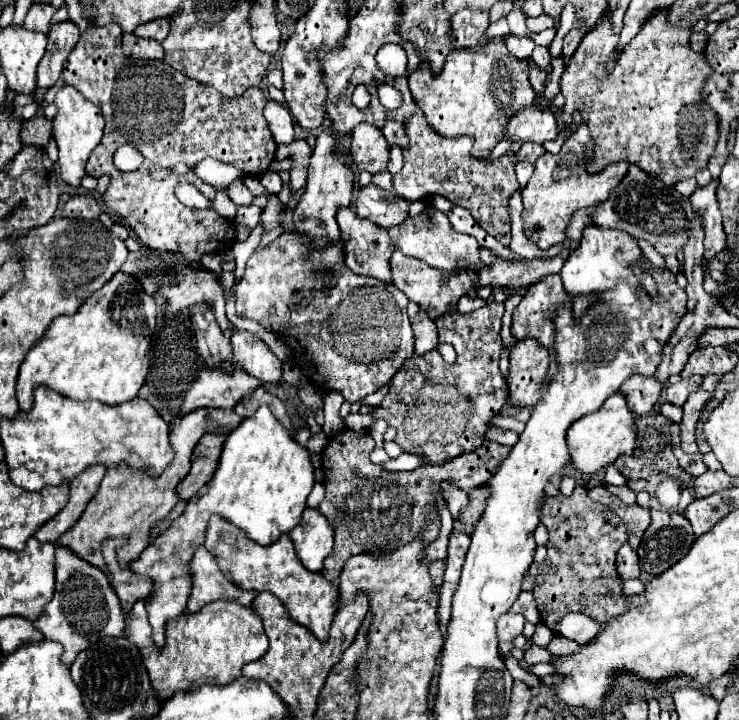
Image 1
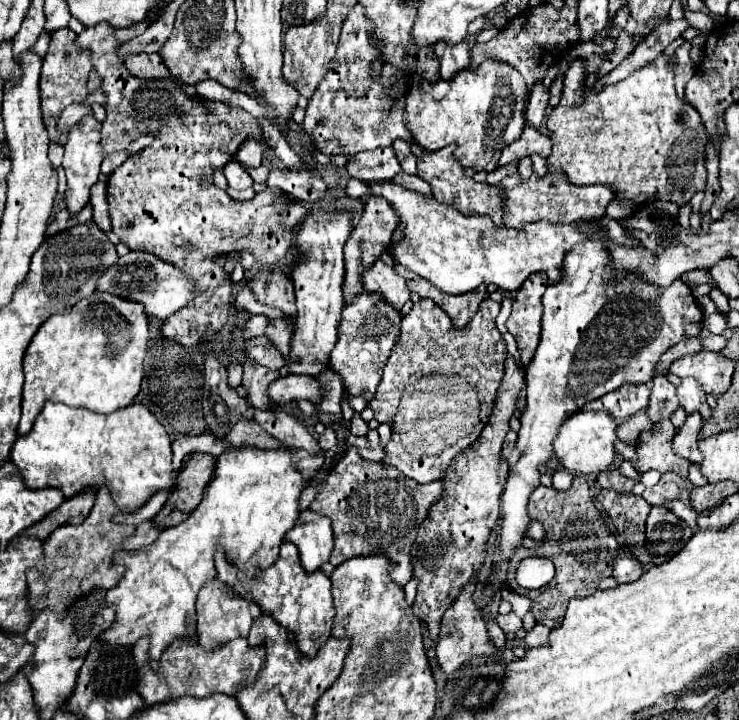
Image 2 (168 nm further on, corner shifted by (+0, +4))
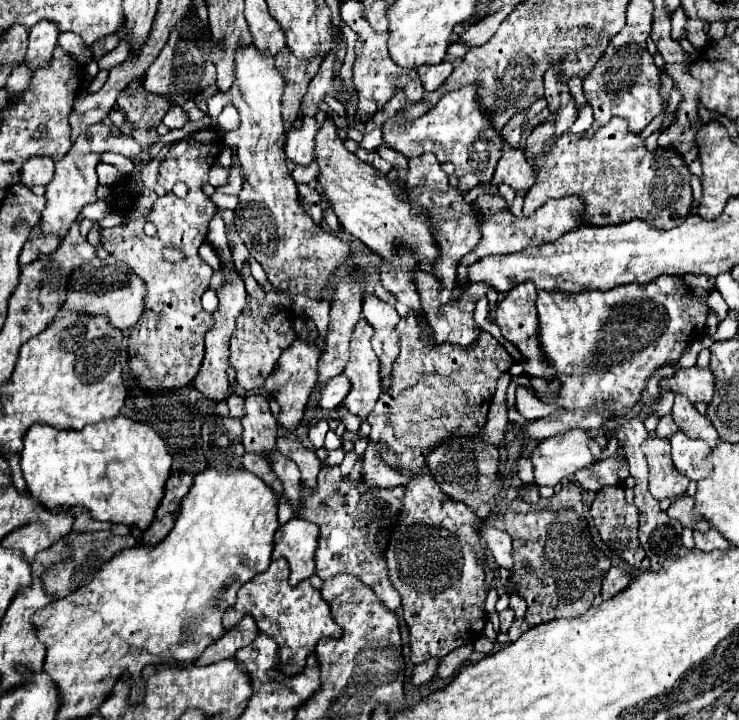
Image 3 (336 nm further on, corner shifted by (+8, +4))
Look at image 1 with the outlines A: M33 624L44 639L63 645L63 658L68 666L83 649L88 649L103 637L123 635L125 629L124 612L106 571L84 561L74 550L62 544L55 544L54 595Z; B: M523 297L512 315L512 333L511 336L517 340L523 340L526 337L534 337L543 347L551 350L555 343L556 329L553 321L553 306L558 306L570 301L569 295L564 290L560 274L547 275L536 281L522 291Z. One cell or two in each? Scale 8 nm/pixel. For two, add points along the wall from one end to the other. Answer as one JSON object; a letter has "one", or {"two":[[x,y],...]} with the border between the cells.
{"A":"one","B":"one"}

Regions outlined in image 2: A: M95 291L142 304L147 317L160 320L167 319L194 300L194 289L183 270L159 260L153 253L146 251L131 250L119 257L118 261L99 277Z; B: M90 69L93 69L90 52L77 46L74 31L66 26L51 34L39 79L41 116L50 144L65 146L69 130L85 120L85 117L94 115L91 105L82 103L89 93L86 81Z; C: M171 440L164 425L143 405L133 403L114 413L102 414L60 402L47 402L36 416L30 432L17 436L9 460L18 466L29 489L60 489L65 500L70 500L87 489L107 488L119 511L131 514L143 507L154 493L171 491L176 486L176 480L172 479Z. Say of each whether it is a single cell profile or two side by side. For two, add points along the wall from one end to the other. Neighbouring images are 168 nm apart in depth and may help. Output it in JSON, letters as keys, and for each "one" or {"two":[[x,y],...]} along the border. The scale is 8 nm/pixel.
{"A":"one","B":{"two":[[81,102],[66,106],[57,119],[56,127],[66,134]]},"C":"one"}

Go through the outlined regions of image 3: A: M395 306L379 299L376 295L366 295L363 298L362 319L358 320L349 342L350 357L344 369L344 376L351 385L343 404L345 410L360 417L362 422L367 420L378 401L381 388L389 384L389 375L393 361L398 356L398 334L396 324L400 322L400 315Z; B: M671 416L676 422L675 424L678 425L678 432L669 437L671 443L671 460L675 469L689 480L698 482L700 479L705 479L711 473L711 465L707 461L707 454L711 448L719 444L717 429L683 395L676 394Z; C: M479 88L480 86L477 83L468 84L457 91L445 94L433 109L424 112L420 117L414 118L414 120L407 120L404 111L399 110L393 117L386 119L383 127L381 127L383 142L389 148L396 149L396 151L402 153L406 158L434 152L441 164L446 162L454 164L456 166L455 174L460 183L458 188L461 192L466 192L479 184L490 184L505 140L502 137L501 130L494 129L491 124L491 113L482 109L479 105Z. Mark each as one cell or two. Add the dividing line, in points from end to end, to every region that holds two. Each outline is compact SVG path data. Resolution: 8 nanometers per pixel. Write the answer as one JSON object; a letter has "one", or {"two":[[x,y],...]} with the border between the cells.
{"A":{"two":[[362,319],[374,331],[370,340],[370,346],[379,361],[380,384],[382,386]]},"B":{"two":[[678,430],[689,436],[700,437],[711,447]]},"C":"one"}

